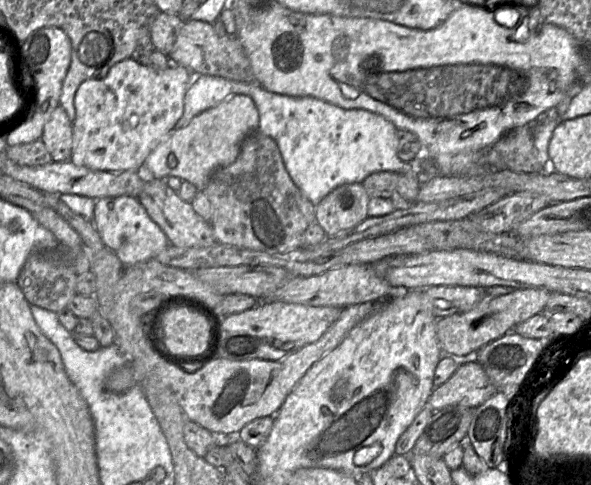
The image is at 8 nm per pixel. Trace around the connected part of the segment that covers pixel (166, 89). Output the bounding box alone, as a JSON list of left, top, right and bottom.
[70,57,191,171]

